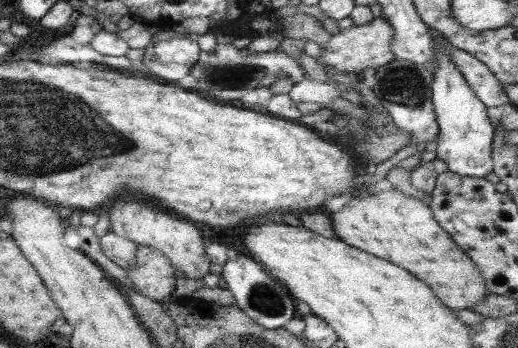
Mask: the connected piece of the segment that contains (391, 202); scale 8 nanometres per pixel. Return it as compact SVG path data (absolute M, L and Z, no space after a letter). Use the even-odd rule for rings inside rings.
M391 188L387 191L368 193L364 197L354 196L342 210L336 213L329 213L336 231L336 237L351 247L367 251L370 255L391 261L404 267L412 275L421 279L426 285L432 288L436 297L453 310L471 309L477 303L482 303L489 296L485 285L485 277L480 273L478 267L472 262L460 247L456 246L451 236L438 223L433 216L429 205L411 196L402 194L398 189Z

